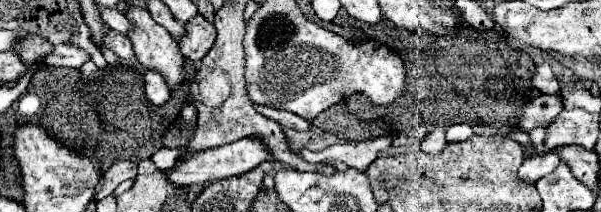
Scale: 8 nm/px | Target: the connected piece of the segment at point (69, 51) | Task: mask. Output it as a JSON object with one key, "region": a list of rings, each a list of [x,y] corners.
{"region":[[[61,44],[61,46],[55,46],[55,50],[39,64],[35,64],[33,68],[37,66],[69,66],[69,68],[81,68],[83,62],[91,60],[91,56],[81,50],[79,46],[75,44]]]}

